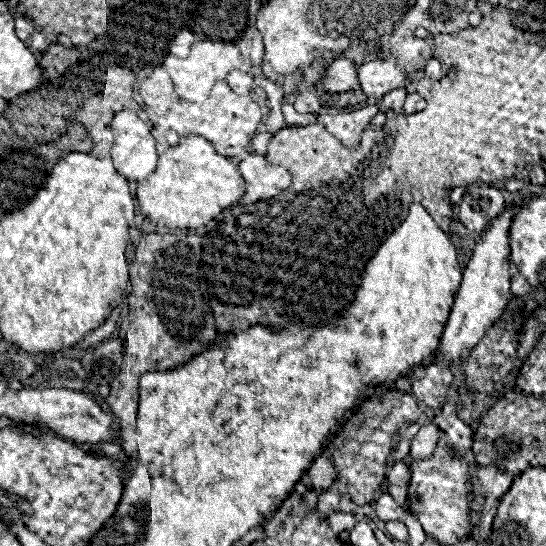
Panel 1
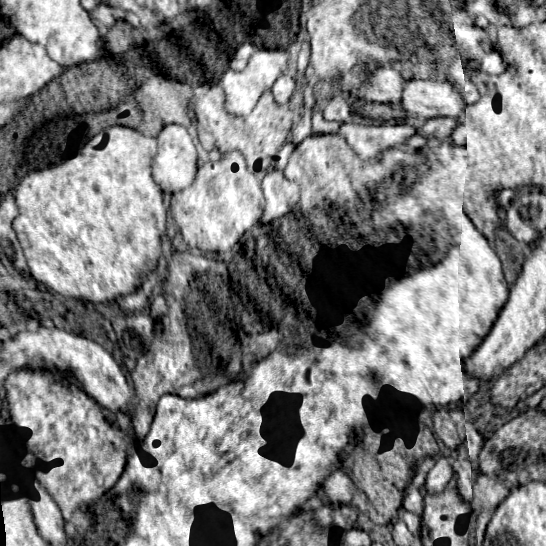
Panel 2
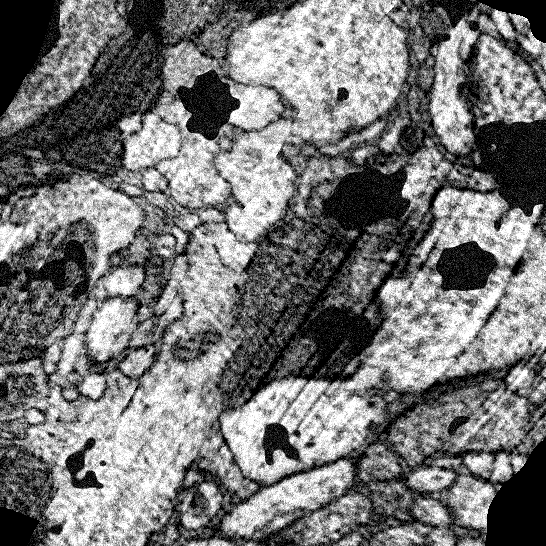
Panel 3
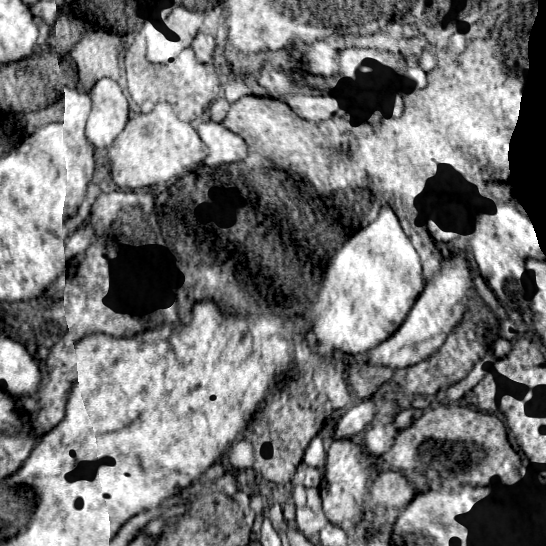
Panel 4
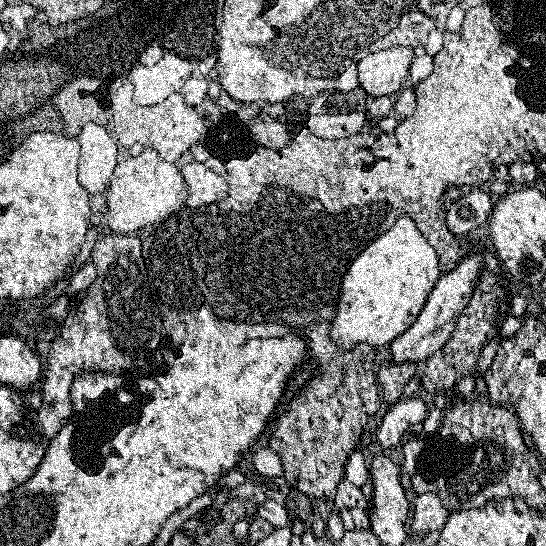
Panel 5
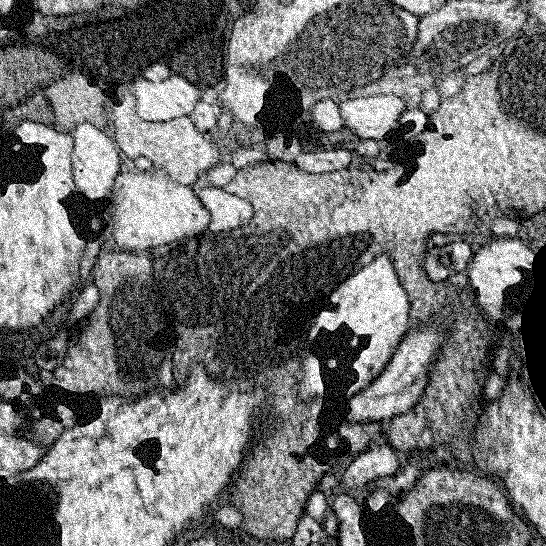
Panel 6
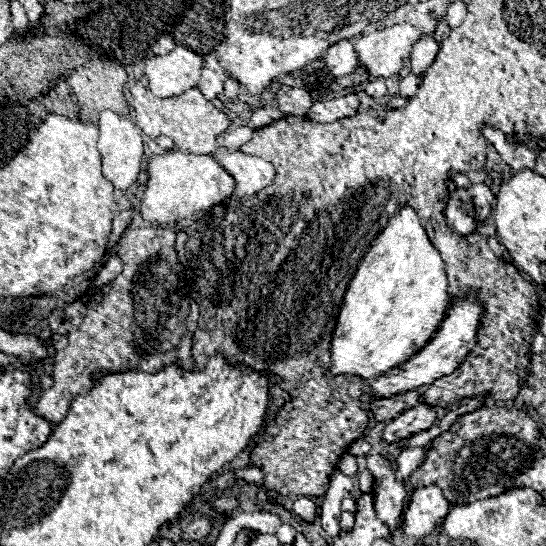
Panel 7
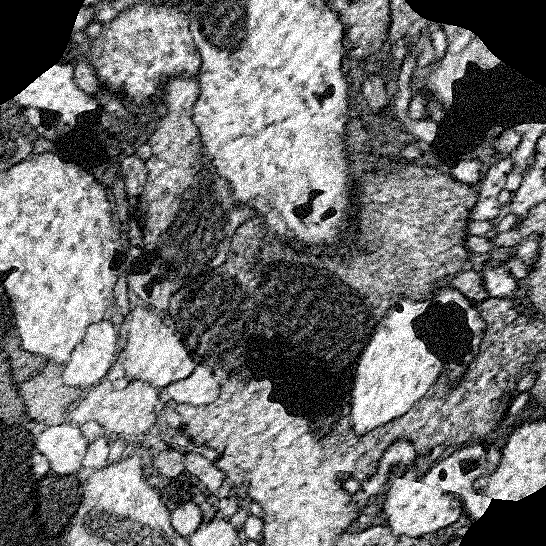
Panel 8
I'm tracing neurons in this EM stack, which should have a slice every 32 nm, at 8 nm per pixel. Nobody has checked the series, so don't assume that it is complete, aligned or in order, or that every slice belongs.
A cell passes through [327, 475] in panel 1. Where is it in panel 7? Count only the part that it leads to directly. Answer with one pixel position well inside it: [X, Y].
[253, 475]

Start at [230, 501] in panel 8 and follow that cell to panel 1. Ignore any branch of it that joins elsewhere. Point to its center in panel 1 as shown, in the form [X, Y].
[395, 101]

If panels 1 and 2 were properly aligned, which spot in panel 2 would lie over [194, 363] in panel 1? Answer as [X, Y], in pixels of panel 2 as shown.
[214, 394]

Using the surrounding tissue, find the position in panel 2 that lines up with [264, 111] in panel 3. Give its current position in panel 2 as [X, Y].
[174, 178]

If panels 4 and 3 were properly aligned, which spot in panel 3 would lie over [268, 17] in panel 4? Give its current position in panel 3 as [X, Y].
[105, 225]

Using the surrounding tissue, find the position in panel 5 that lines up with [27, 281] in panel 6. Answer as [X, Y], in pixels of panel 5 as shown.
[32, 261]

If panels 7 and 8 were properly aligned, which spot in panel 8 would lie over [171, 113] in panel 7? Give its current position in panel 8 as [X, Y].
[111, 412]

